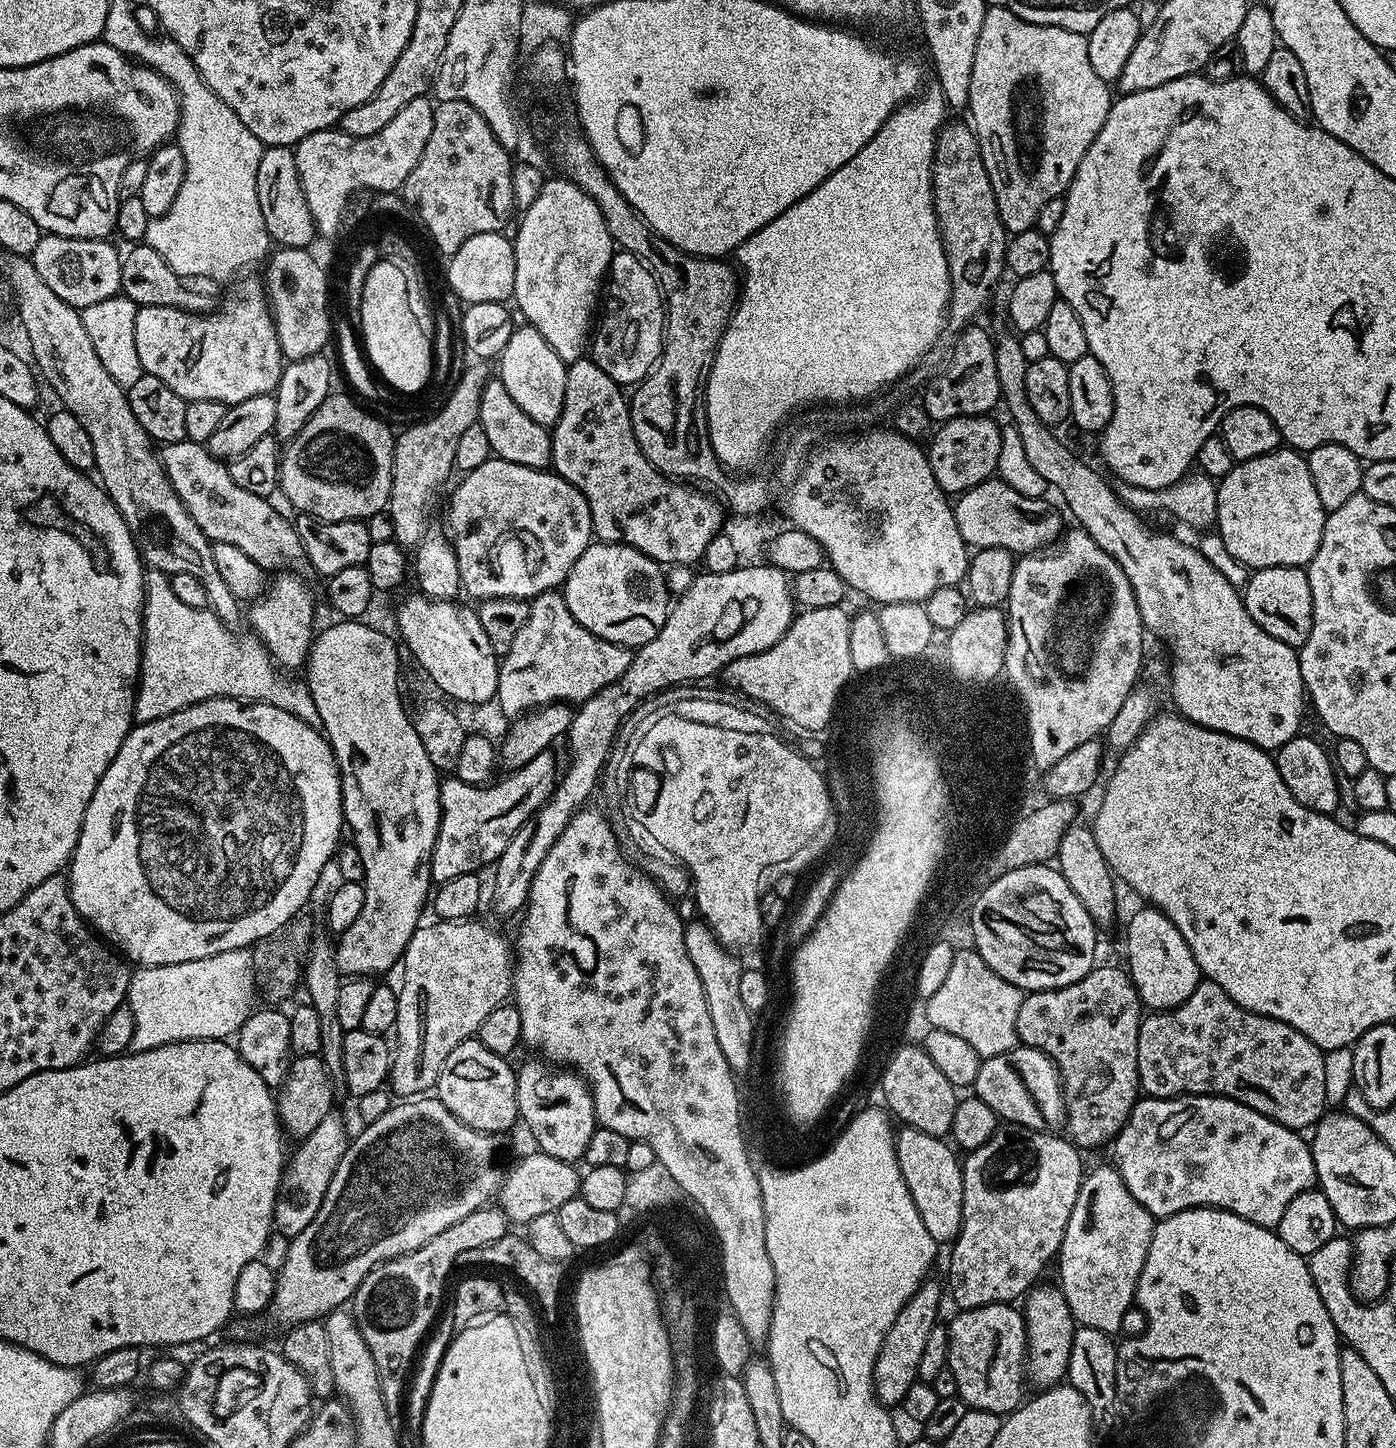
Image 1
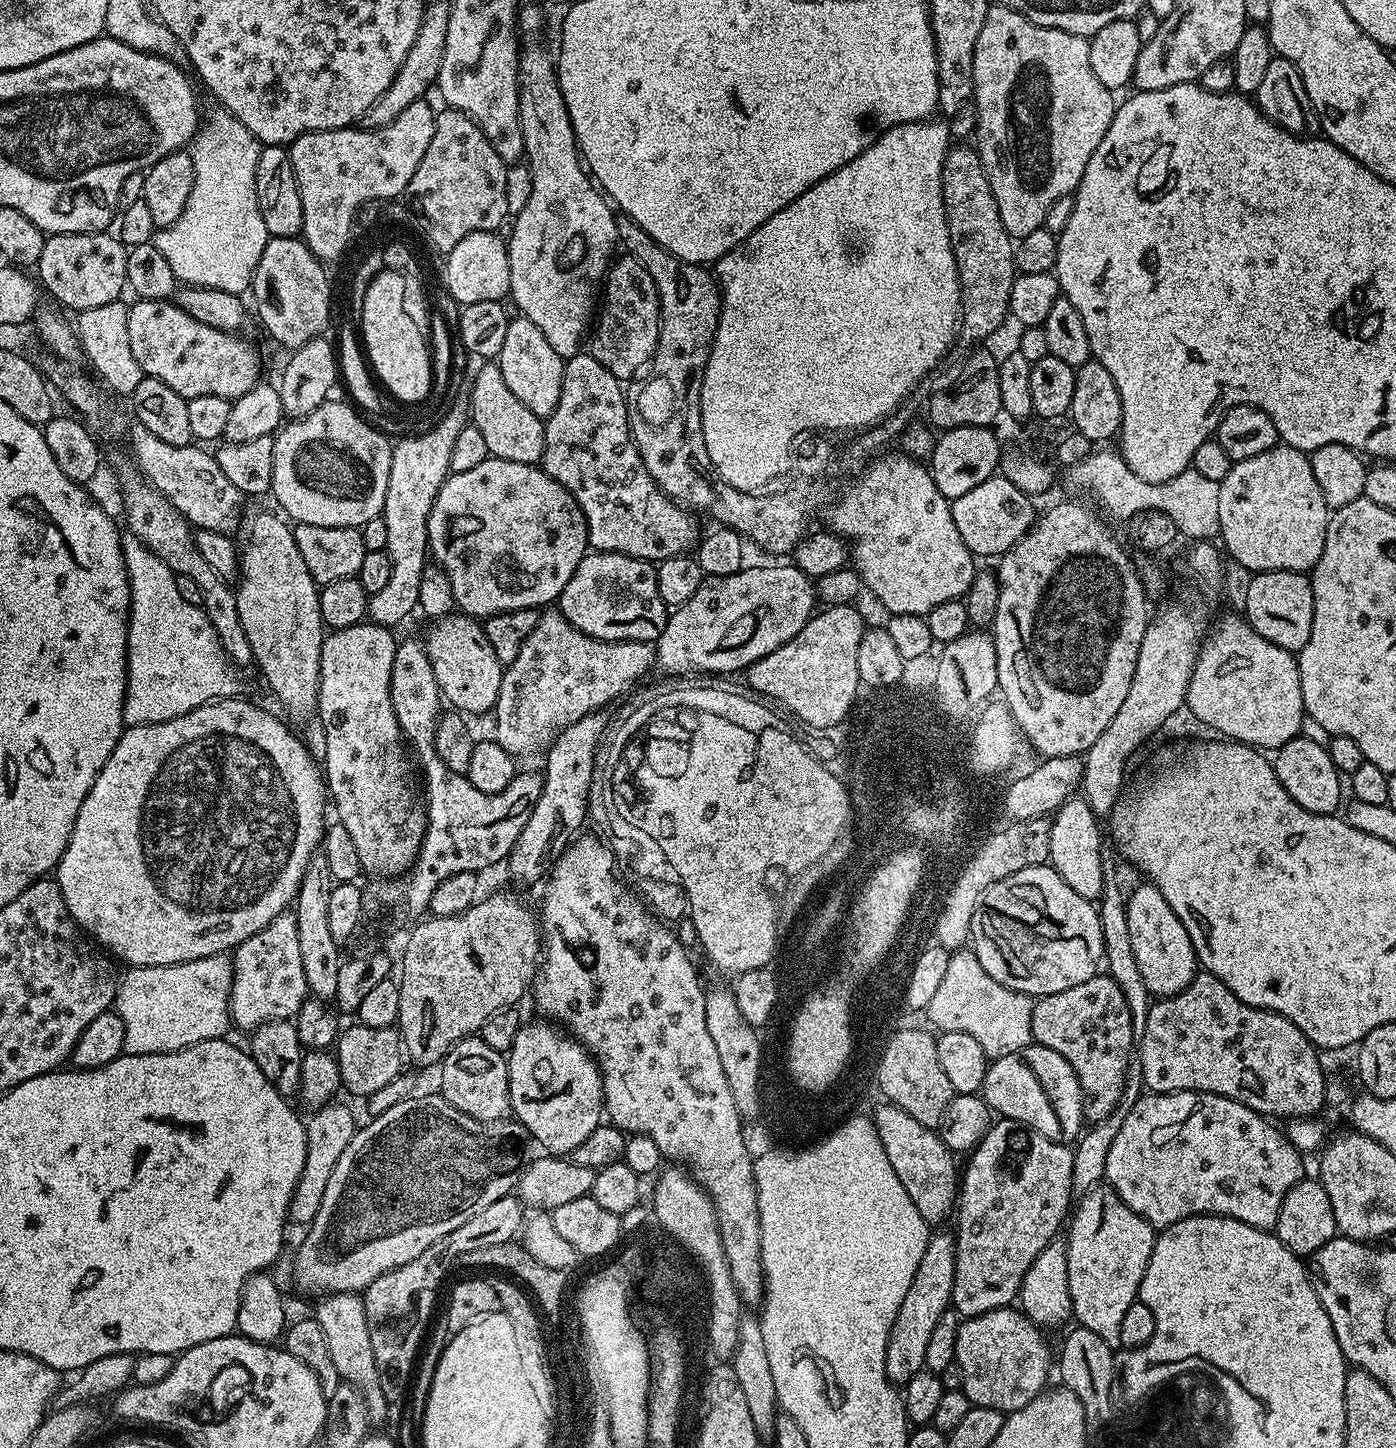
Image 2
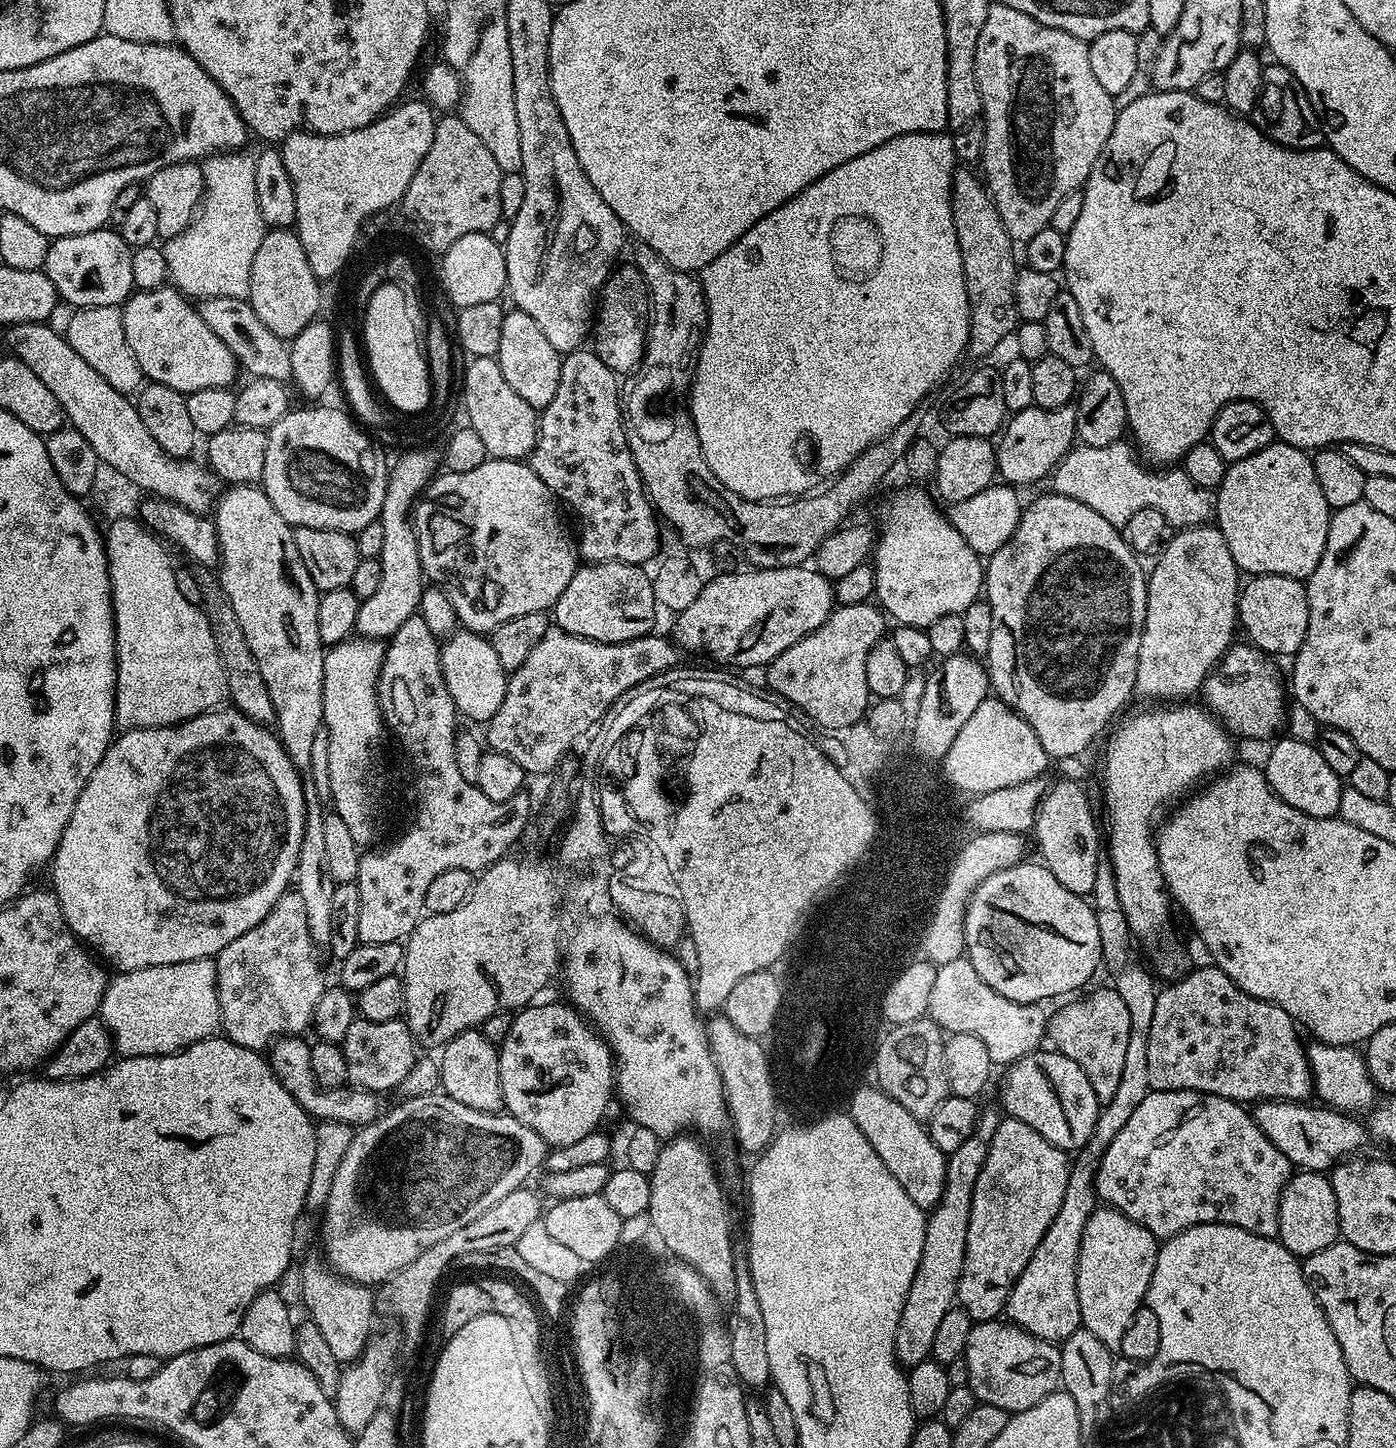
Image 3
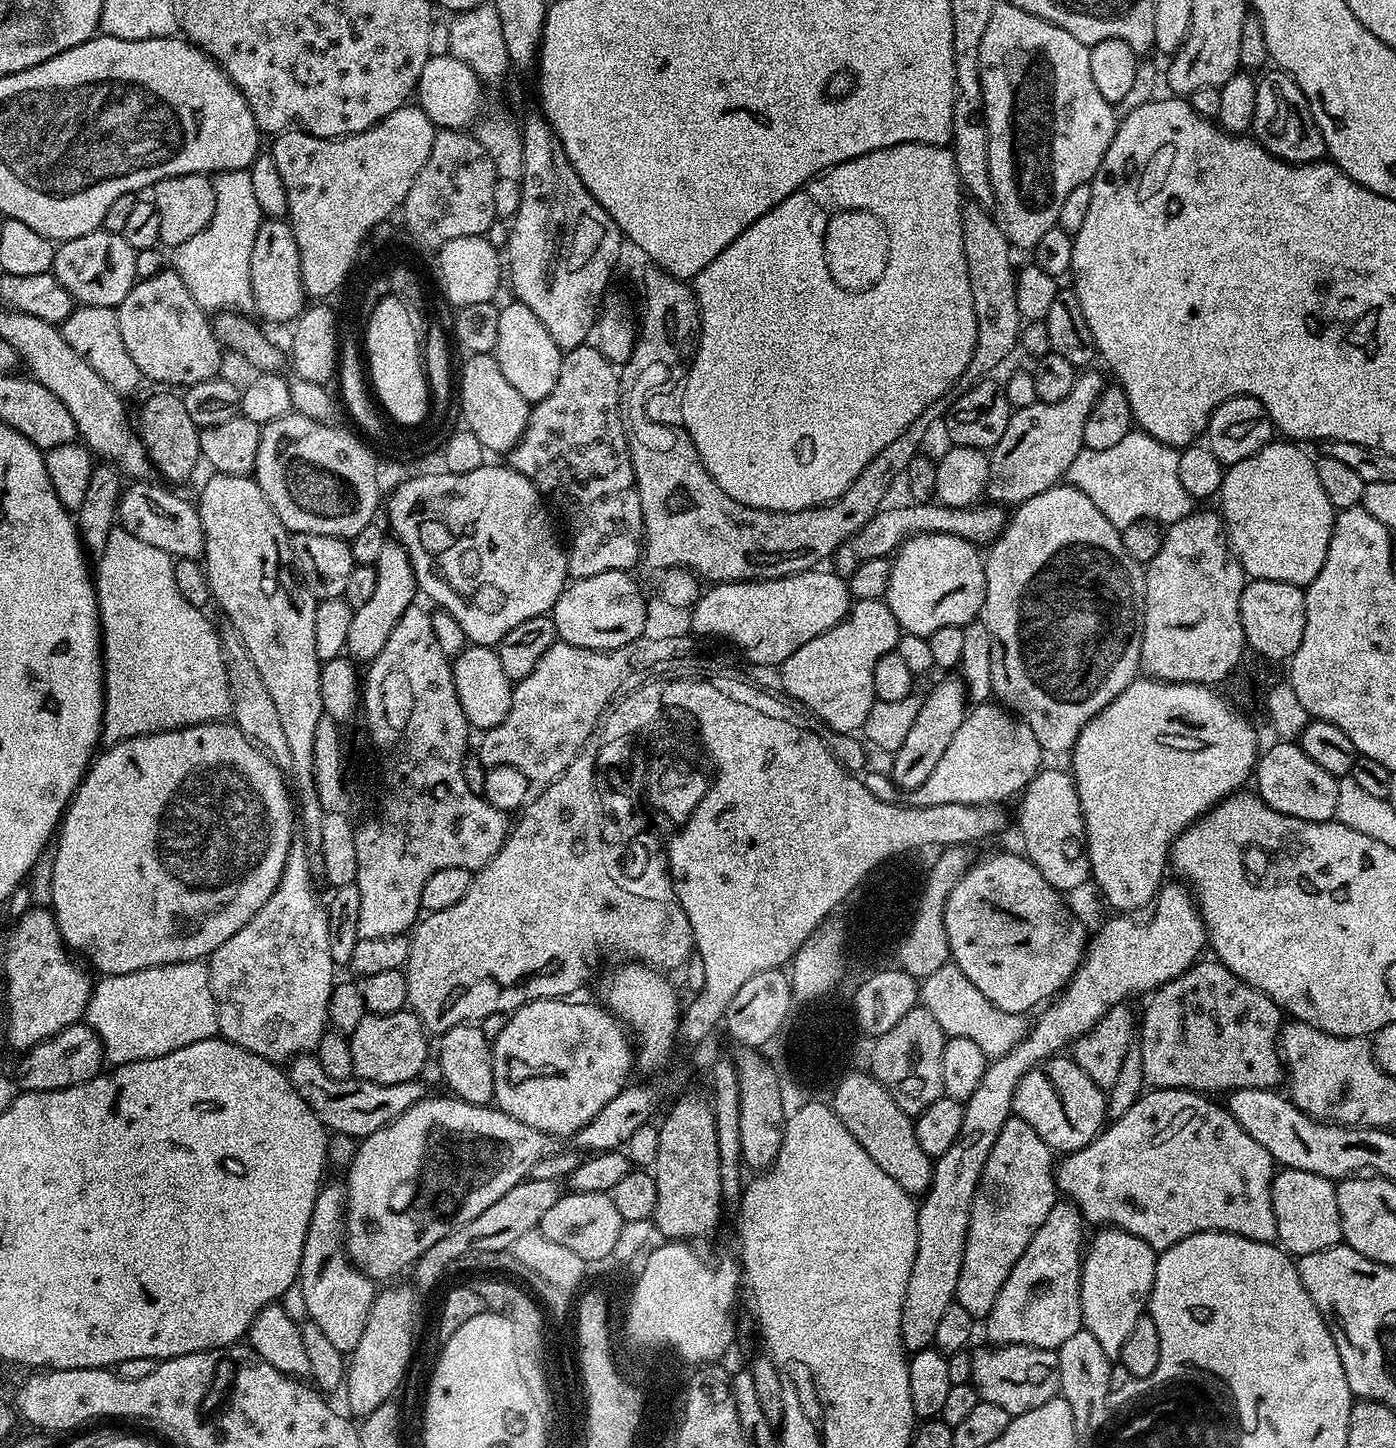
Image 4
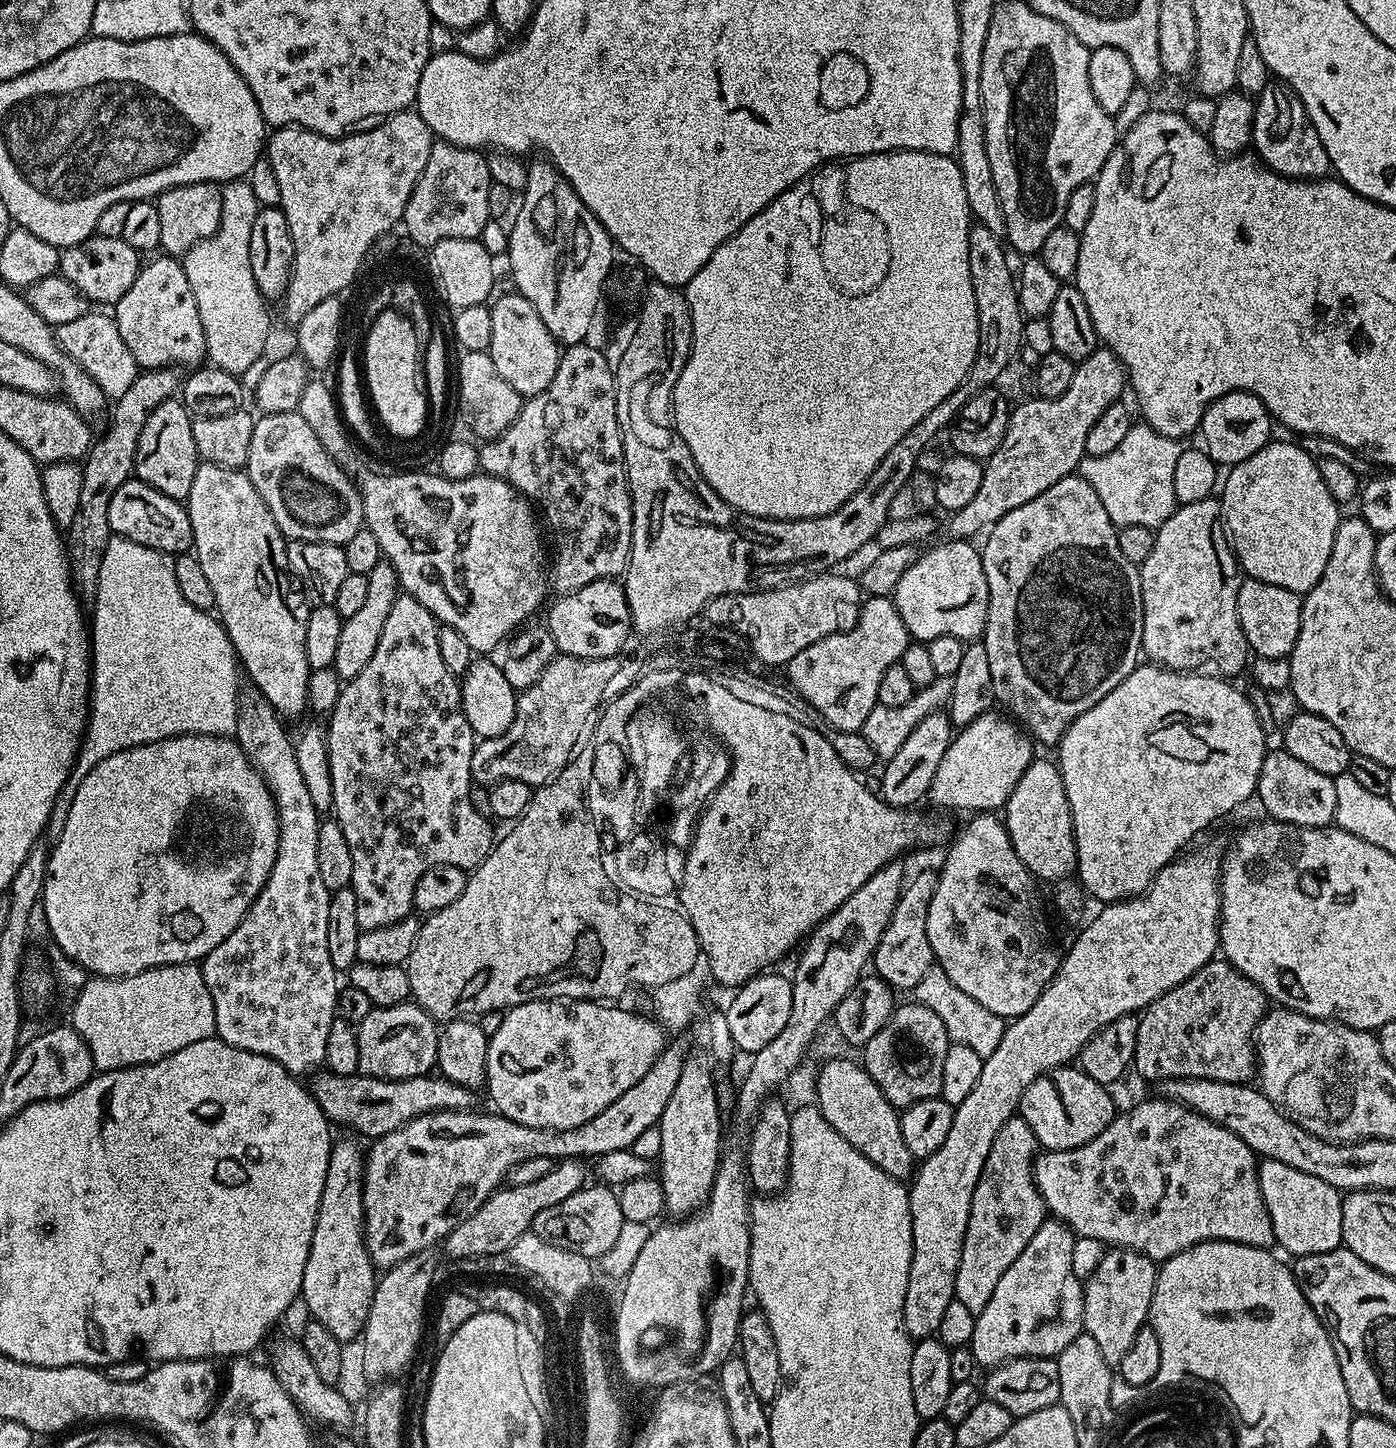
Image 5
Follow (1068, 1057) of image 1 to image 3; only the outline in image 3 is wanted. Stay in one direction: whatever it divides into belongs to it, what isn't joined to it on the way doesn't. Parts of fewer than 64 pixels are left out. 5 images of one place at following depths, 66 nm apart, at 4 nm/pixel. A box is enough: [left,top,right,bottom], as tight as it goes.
[1046,986,1129,1105]

